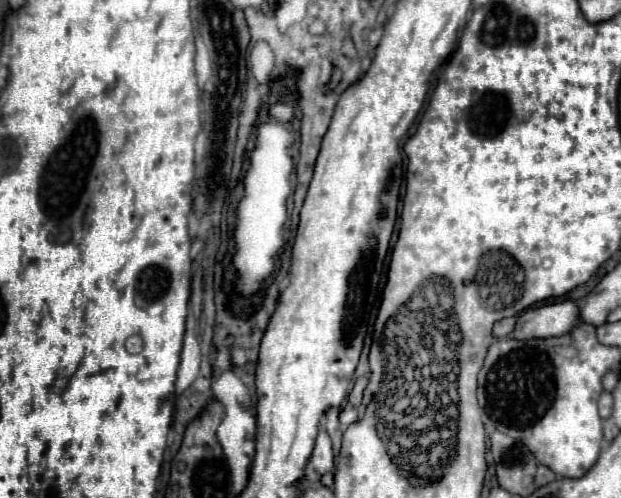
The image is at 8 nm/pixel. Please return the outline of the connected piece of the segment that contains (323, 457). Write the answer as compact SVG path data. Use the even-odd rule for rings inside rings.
M319 430L319 436L315 440L313 454L305 466L305 480L307 482L319 482L319 478L333 470L333 448L331 438L325 430Z

